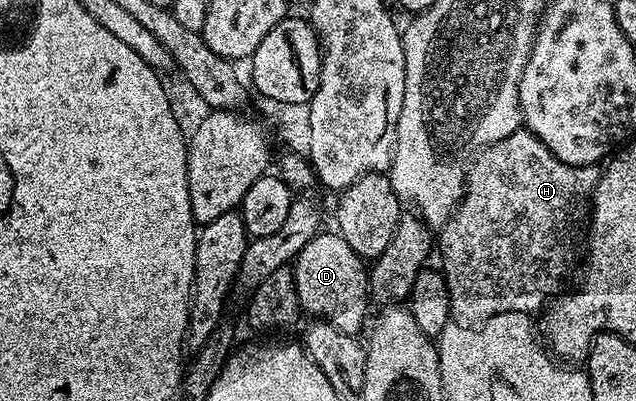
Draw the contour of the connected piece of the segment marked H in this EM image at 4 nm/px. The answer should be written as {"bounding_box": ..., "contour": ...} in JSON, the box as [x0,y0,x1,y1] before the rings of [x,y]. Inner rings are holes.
{"bounding_box":[437,127,601,323],"contour":[[[520,127],[513,135],[493,143],[488,149],[484,149],[472,160],[467,171],[467,186],[463,189],[463,198],[459,200],[459,206],[455,214],[444,223],[441,234],[438,236],[437,245],[443,248],[443,265],[441,272],[447,280],[449,287],[449,299],[451,300],[452,318],[463,323],[482,323],[491,317],[505,315],[509,311],[535,315],[540,312],[560,292],[559,284],[567,277],[571,264],[575,261],[575,240],[579,237],[579,225],[586,226],[591,212],[591,198],[595,196],[595,188],[599,182],[601,172],[599,165],[566,165],[561,163],[541,143],[541,139],[527,132],[526,128]]]}

